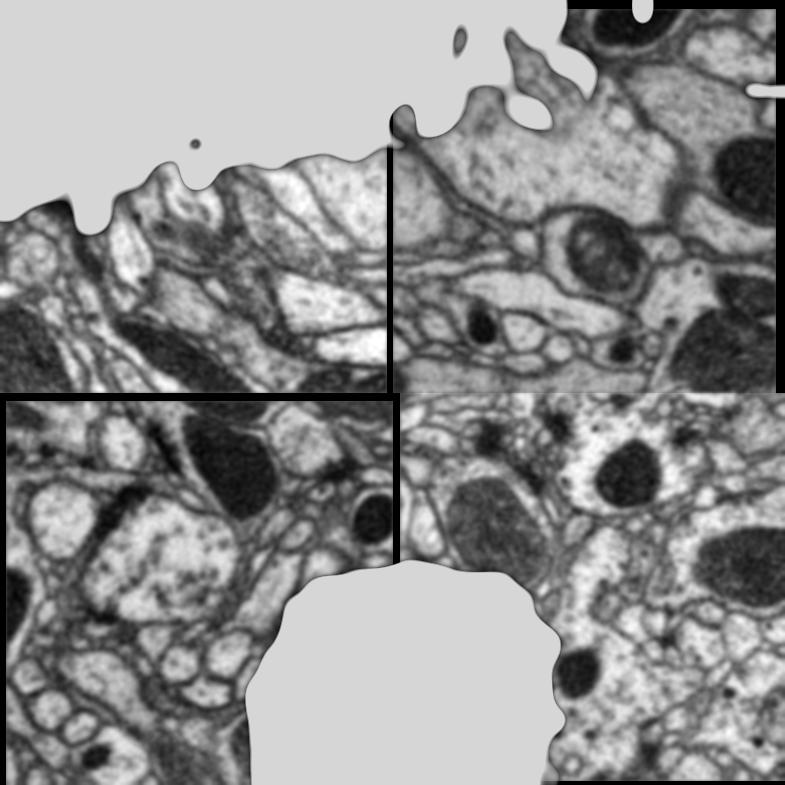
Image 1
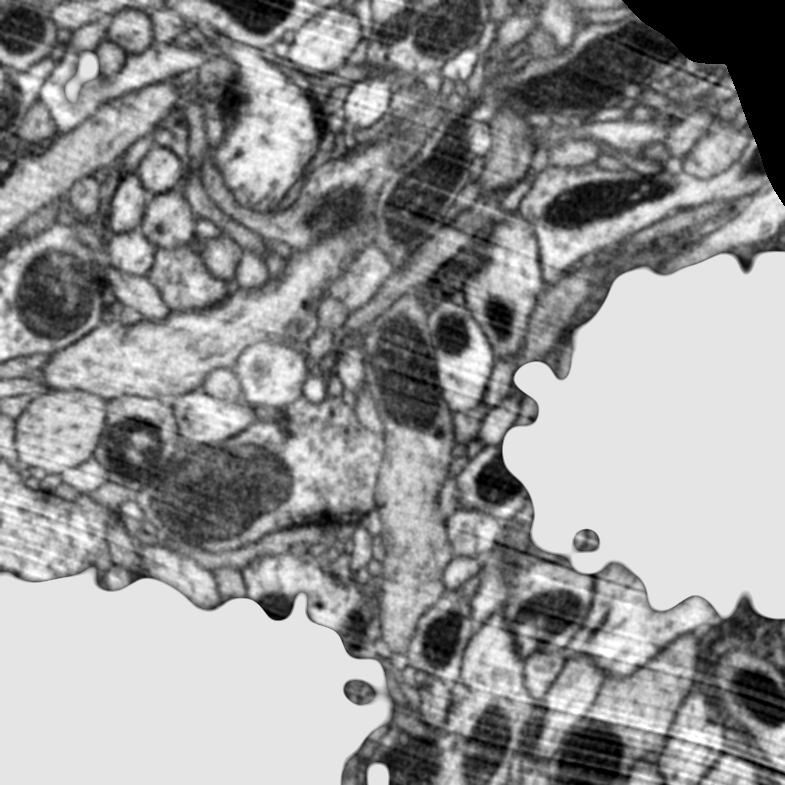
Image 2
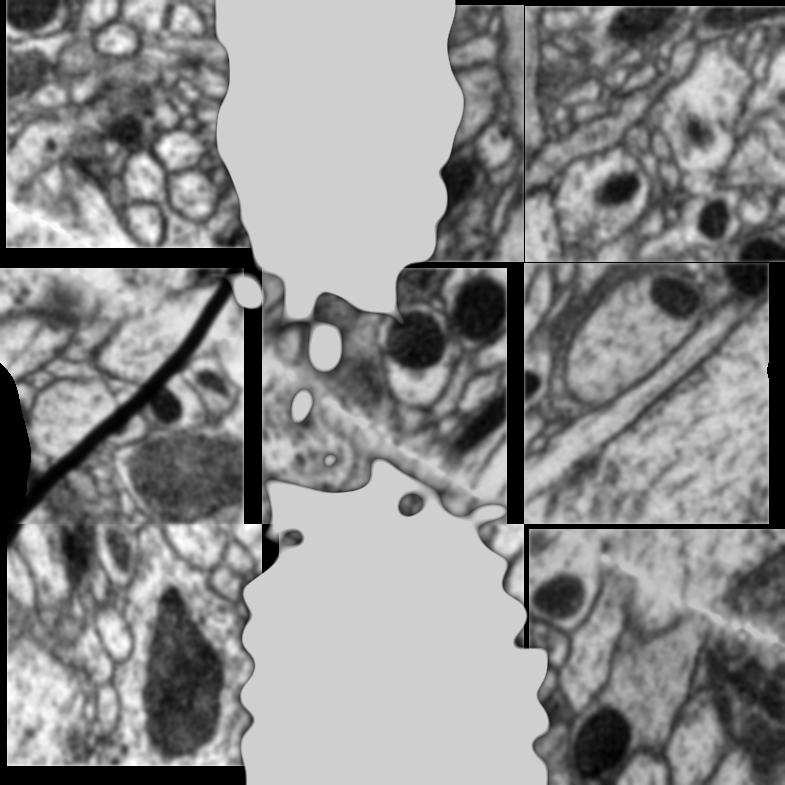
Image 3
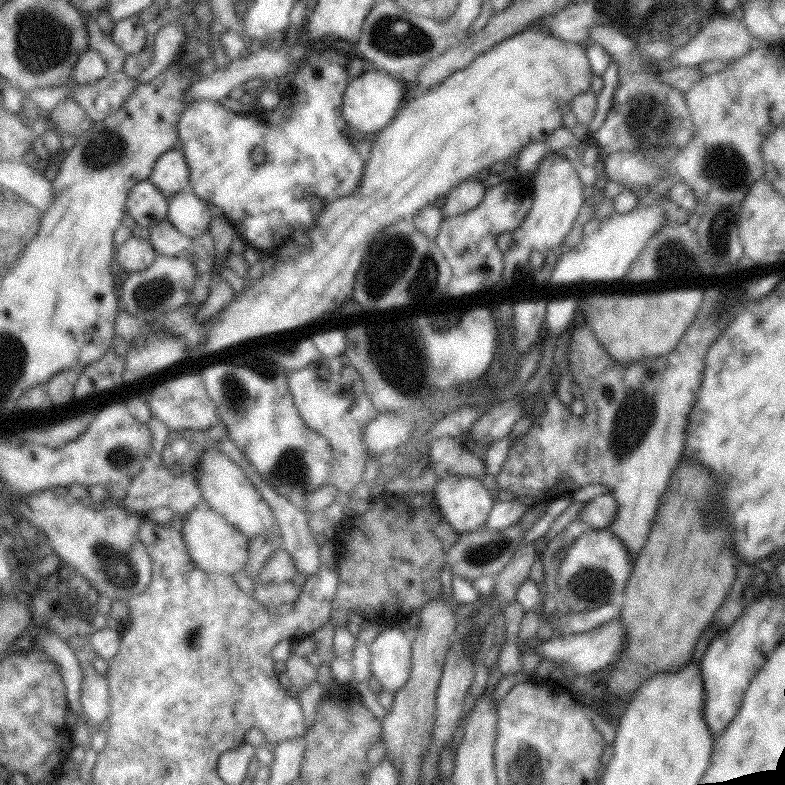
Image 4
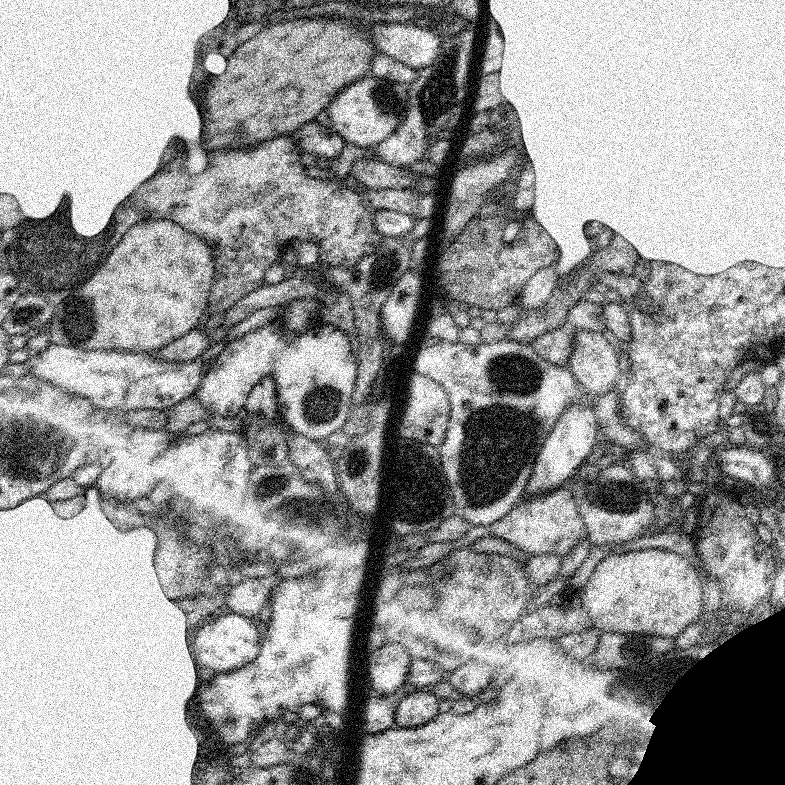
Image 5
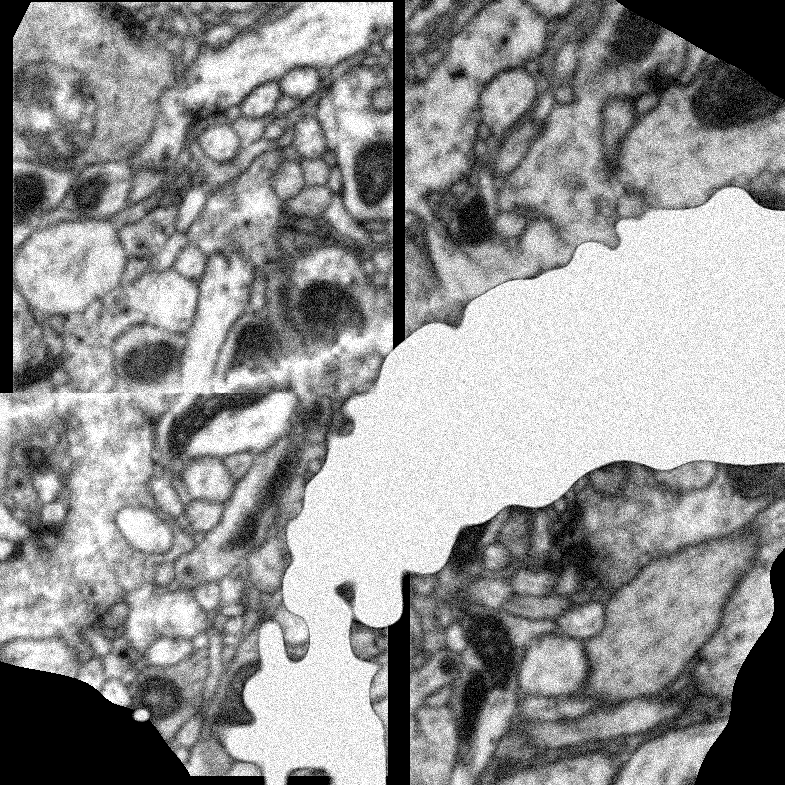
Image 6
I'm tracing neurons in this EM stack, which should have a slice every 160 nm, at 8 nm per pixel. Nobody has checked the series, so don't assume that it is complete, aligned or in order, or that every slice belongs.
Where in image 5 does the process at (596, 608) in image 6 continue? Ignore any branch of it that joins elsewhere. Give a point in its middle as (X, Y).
(314, 139)

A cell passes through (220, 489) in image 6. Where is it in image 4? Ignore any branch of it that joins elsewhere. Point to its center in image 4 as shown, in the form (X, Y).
(214, 543)

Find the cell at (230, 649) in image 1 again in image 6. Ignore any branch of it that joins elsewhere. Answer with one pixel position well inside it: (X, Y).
(309, 140)

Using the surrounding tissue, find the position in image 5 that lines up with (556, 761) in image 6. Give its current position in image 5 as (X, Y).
(374, 7)

